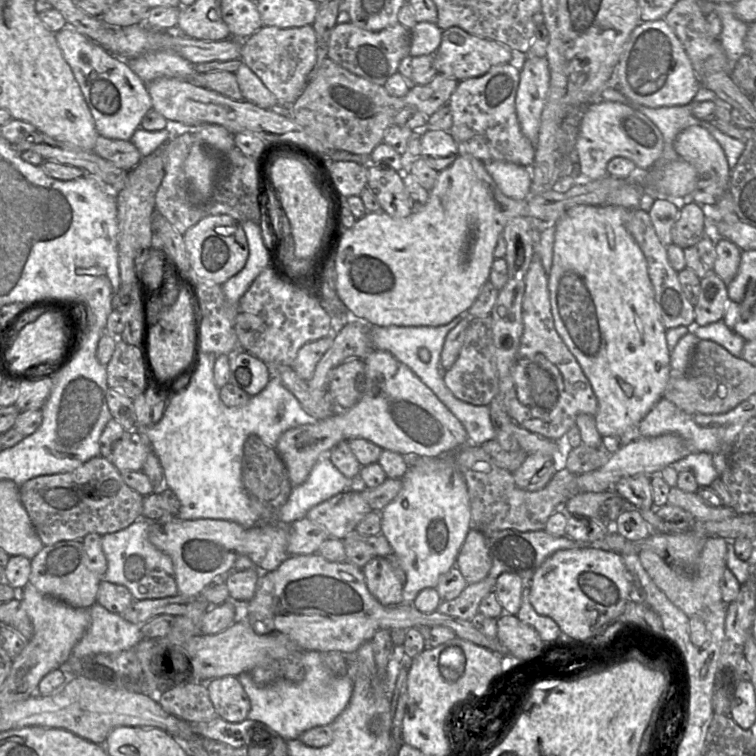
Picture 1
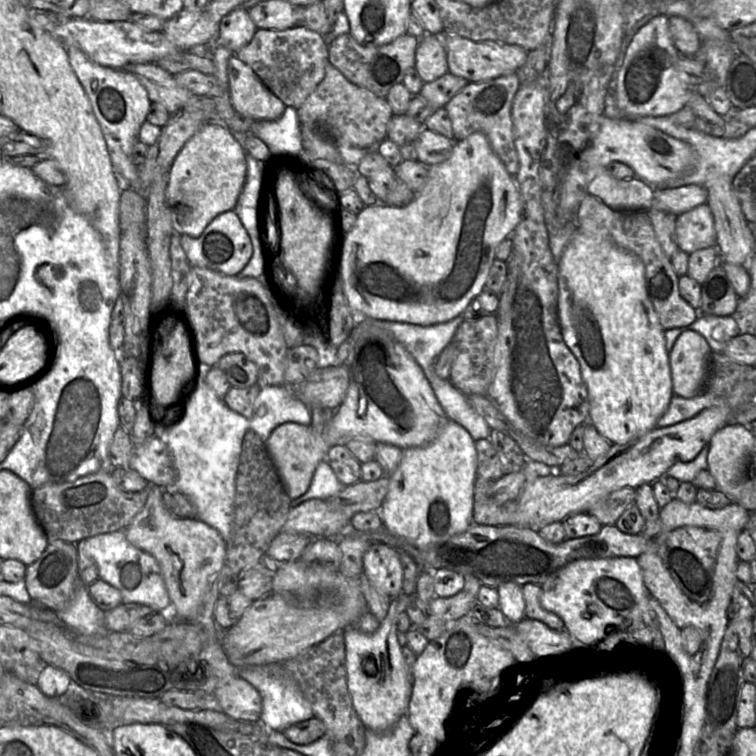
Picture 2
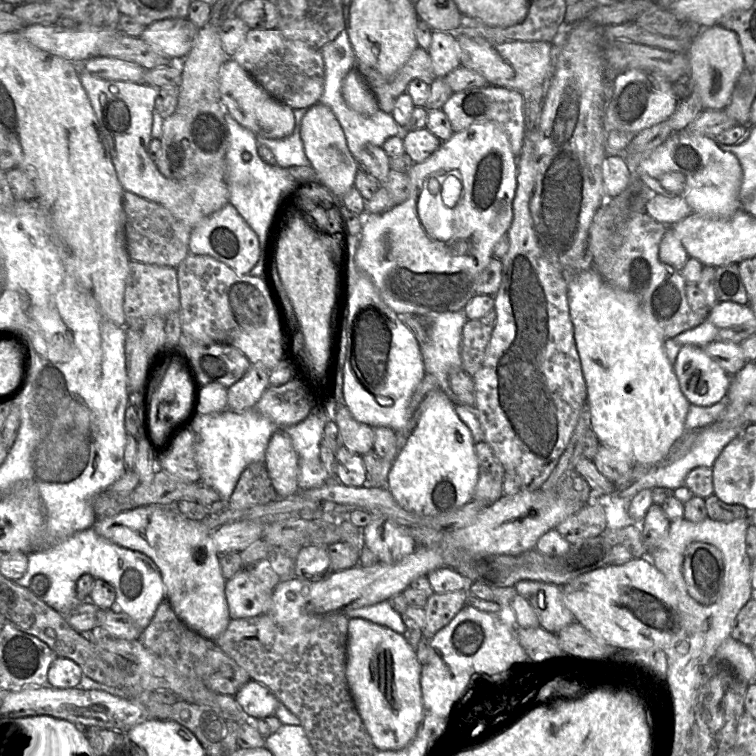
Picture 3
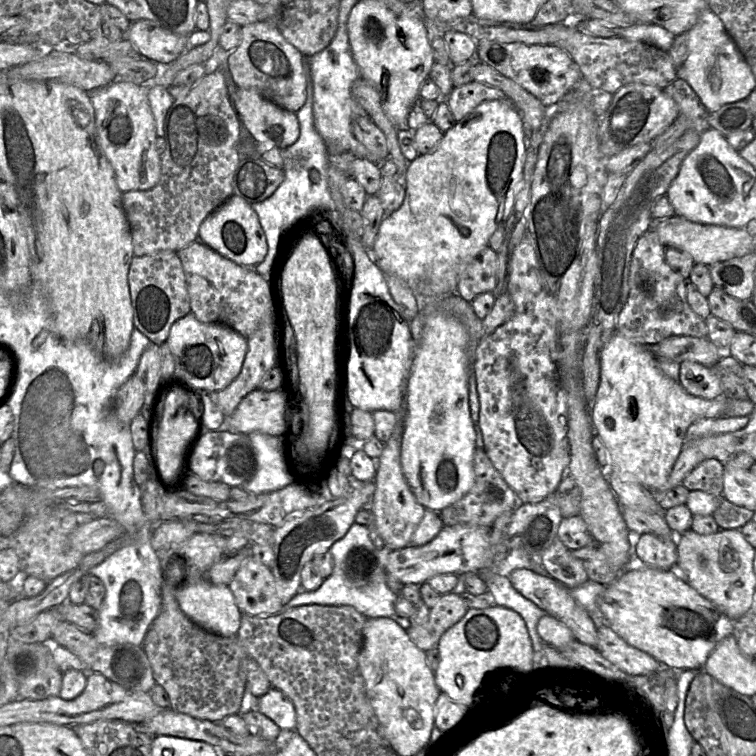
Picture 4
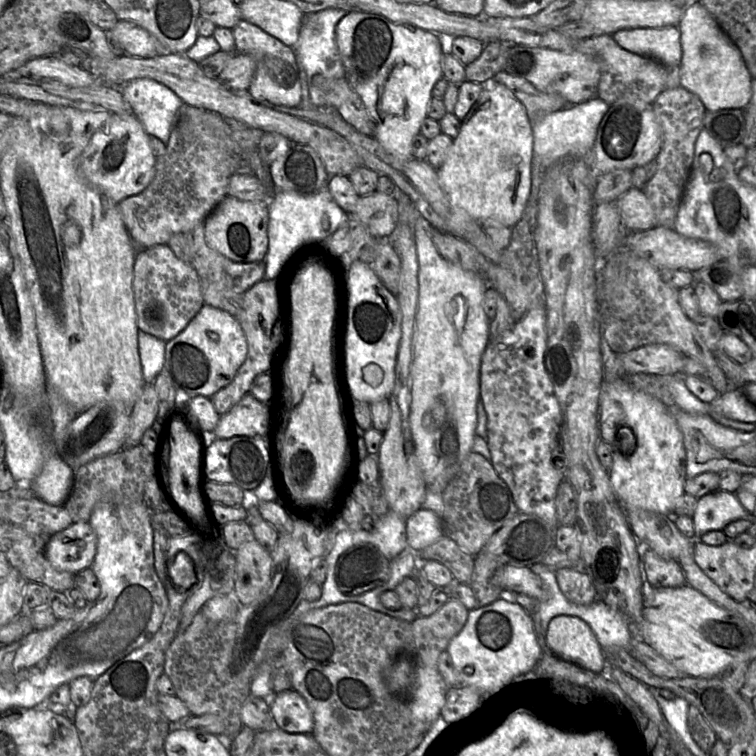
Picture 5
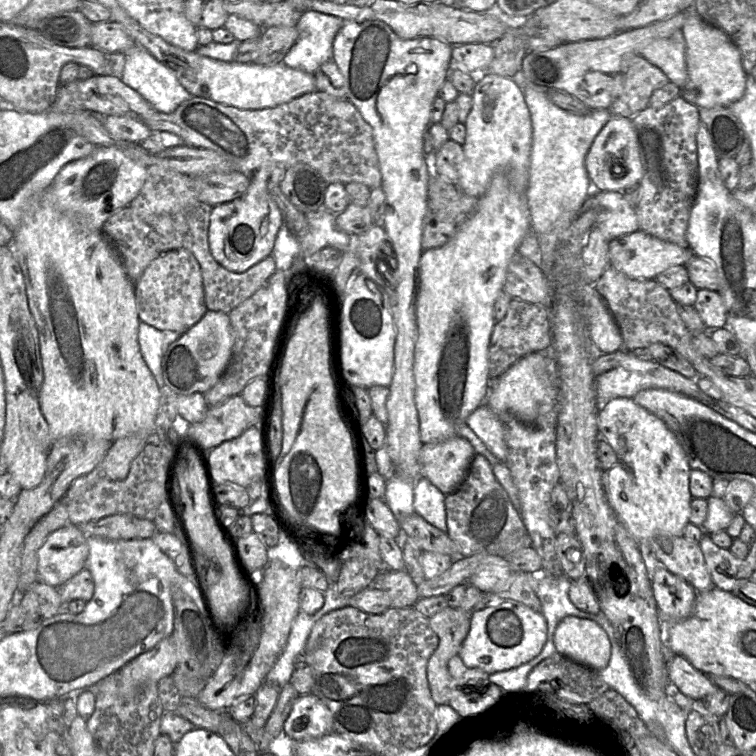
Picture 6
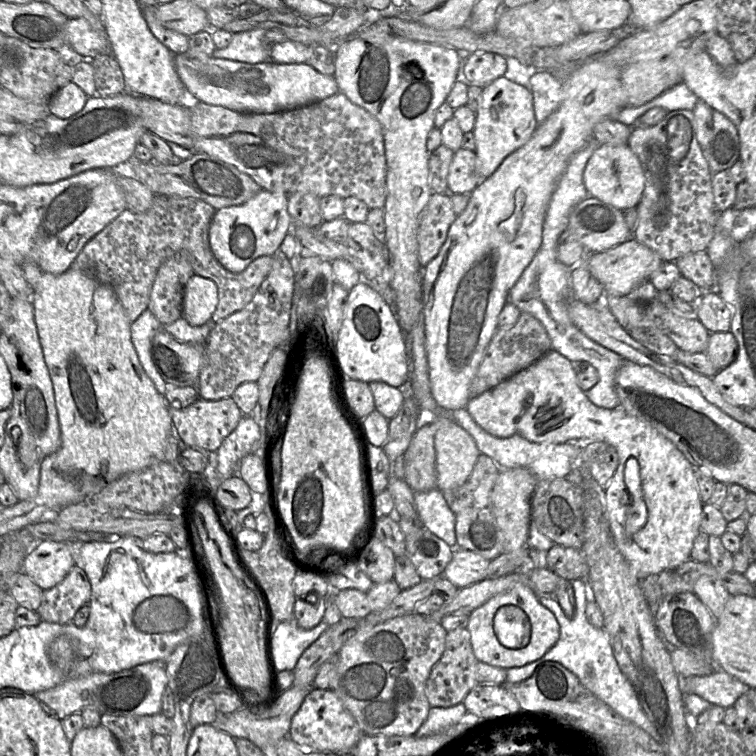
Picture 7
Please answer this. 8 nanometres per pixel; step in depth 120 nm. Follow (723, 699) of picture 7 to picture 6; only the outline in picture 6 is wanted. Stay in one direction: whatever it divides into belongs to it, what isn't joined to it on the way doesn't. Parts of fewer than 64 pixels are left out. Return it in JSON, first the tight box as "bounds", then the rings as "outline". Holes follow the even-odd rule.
{"bounds":[666,652,718,700],"outline":[[[667,652],[666,668],[669,682],[674,690],[693,700],[703,700],[718,689],[709,676],[695,669],[680,655]]]}

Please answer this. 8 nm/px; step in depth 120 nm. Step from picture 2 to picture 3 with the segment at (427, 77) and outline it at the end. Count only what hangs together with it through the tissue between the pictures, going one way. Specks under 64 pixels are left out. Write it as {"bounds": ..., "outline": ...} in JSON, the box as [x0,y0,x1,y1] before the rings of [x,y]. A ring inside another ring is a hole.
{"bounds":[427,31,460,78],"outline":[[[433,31],[427,52],[431,58],[435,78],[444,78],[460,66],[456,33]]]}

